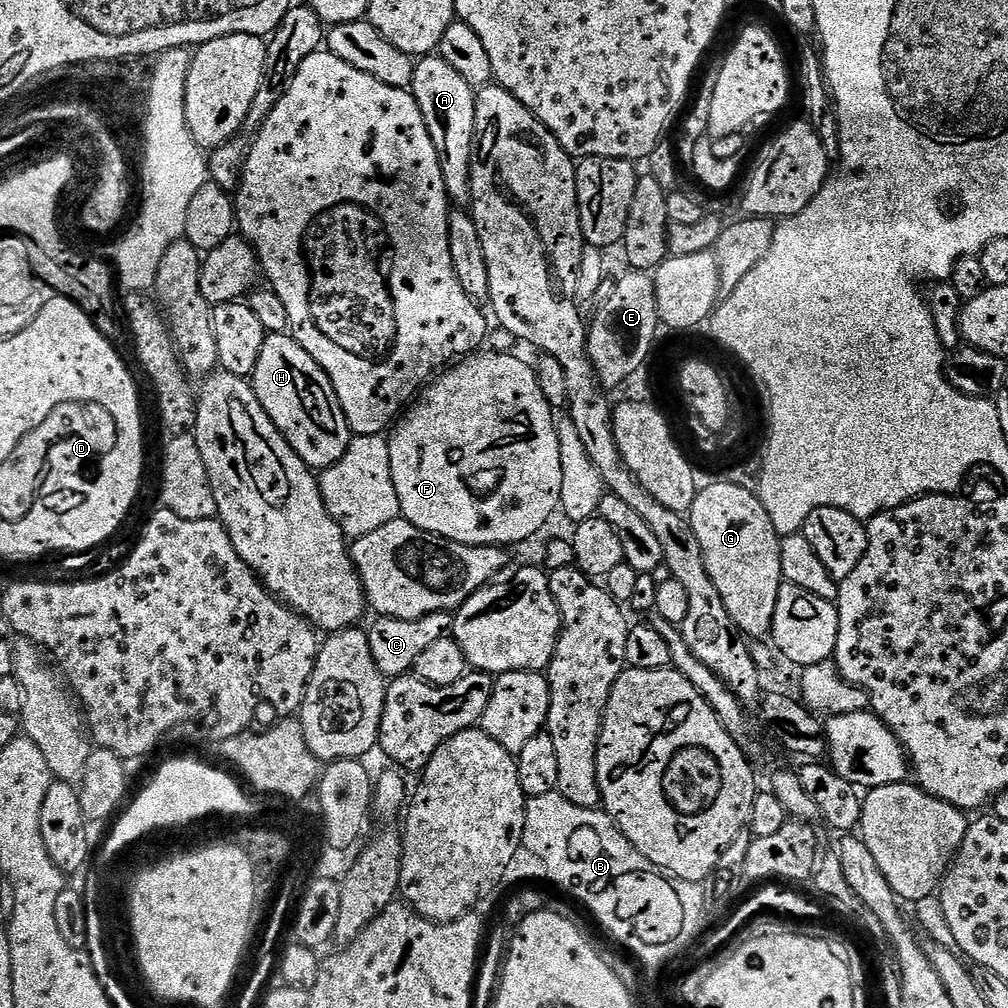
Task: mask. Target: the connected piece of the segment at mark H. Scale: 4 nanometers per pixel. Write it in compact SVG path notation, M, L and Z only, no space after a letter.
M288 334L265 335L258 366L250 377L258 402L288 440L289 446L313 470L330 467L350 446L353 433L330 378Z

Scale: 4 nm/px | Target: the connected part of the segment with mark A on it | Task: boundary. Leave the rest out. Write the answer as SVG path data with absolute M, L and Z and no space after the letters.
M429 54L416 64L410 91L418 102L418 110L422 110L422 118L430 130L430 138L440 155L442 178L448 191L449 201L456 203L457 200L460 203L457 205L467 205L472 198L472 161L478 143L476 130L477 89L468 84L466 78L462 78L462 74L458 74L458 70L454 70L454 66L450 66L450 62L446 62L438 54Z

